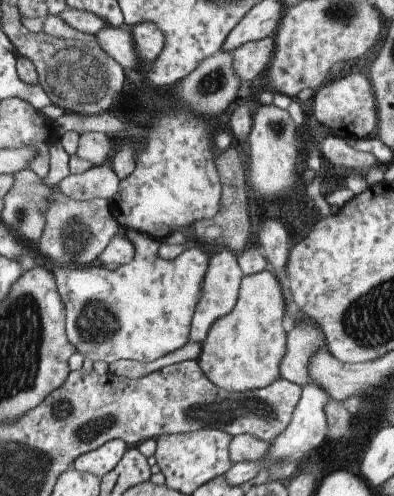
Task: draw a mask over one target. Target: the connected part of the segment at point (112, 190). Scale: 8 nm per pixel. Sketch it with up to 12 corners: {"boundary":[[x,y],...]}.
{"boundary":[[109,166],[63,178],[73,200],[110,200],[120,179]]}

